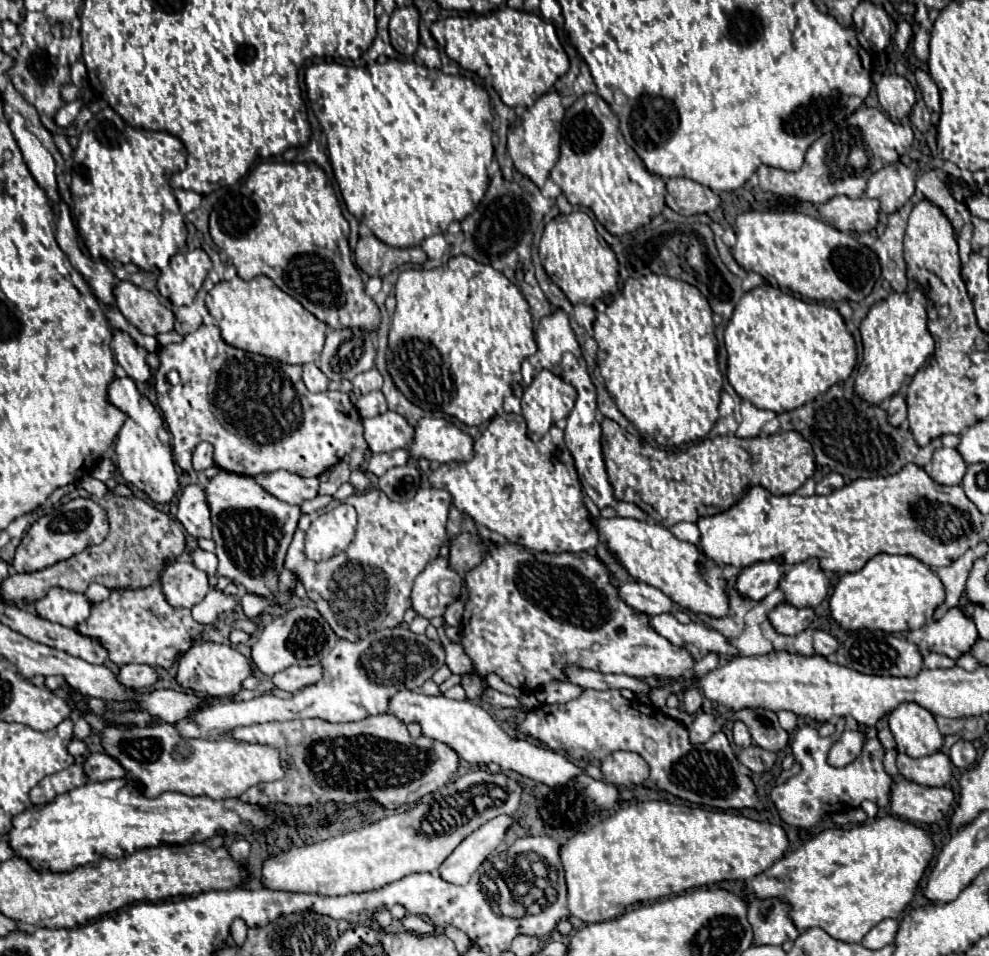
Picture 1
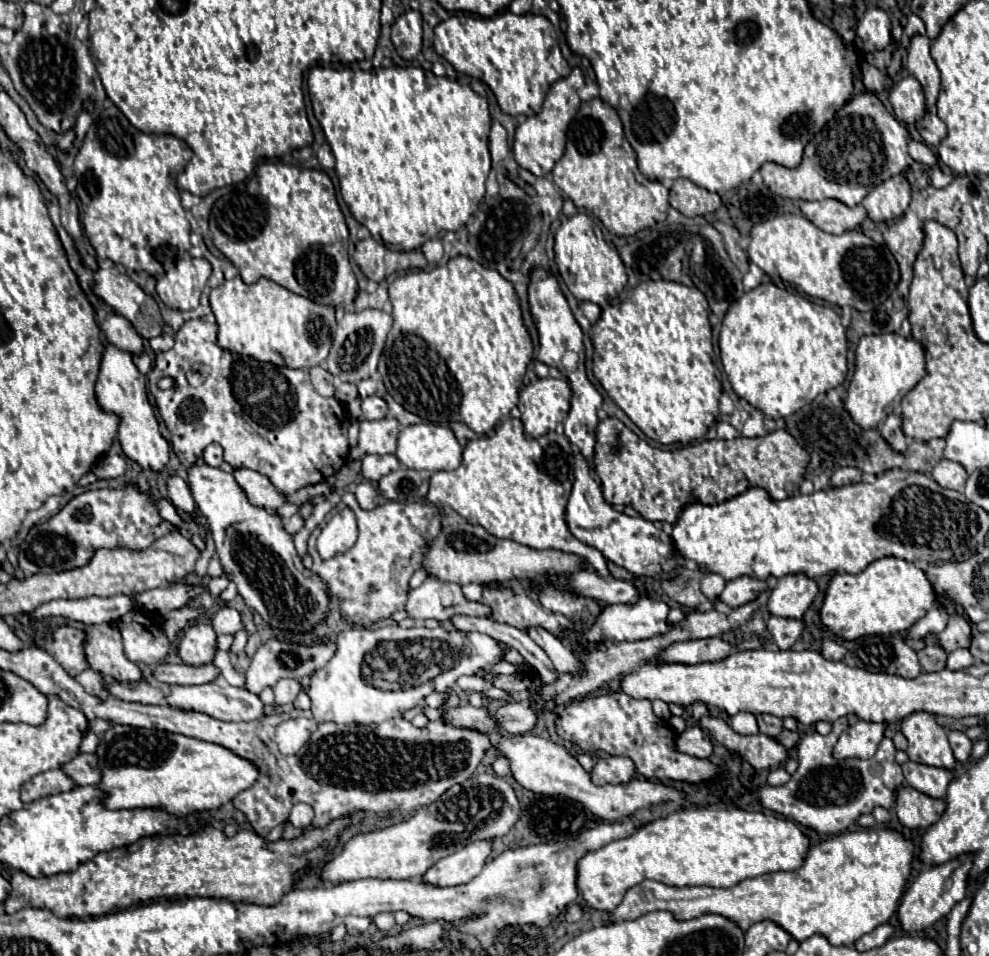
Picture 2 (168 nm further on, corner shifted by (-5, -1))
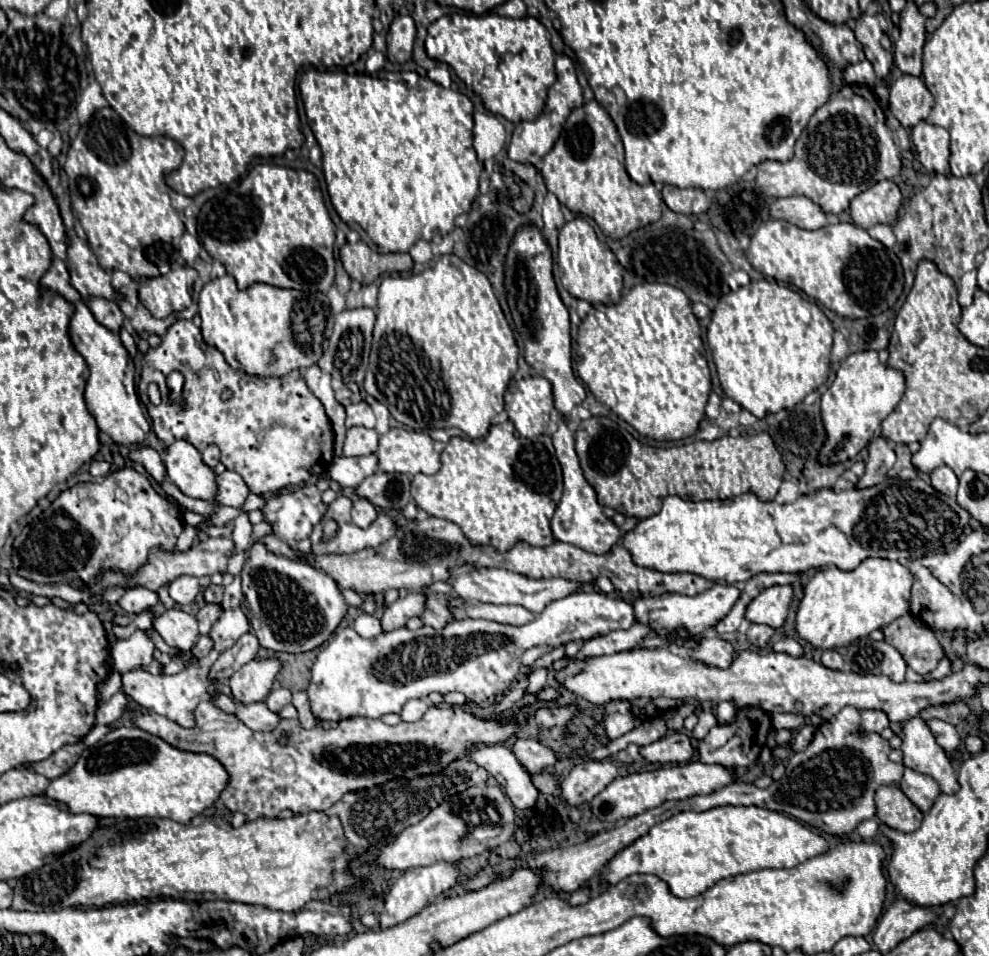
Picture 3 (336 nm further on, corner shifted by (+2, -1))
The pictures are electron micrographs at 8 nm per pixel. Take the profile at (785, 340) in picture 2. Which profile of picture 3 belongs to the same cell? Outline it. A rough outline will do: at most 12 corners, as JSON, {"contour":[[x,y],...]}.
{"contour":[[759,279],[707,327],[723,393],[755,417],[827,381],[833,325]]}

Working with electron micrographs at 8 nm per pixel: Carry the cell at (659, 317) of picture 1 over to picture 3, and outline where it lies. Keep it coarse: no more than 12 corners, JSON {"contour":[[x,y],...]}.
{"contour":[[635,285],[581,321],[577,373],[643,437],[679,441],[711,377],[689,297]]}

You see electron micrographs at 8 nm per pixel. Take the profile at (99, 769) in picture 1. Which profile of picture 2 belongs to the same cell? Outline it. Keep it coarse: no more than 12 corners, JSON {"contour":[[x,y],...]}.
{"contour":[[78,753],[62,769],[76,785],[98,785],[98,757]]}

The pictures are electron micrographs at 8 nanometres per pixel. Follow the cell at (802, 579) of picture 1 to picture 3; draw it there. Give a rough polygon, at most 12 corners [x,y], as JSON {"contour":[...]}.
{"contour":[[791,585],[767,587],[747,605],[745,619],[779,629]]}

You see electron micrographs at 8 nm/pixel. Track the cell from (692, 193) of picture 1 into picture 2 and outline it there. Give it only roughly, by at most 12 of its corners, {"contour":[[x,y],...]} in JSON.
{"contour":[[676,179],[670,205],[686,217],[716,211],[716,193]]}

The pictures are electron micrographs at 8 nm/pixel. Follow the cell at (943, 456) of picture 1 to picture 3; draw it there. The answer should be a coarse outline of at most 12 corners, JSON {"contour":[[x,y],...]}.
{"contour":[[949,467],[931,473],[931,485],[943,495],[957,493],[957,477]]}

